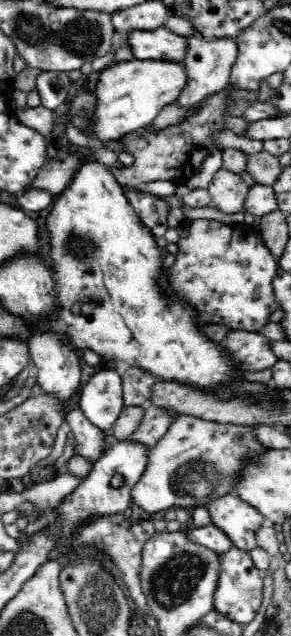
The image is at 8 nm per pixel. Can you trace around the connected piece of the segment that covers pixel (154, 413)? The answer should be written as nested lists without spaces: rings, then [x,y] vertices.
[[[145,405],[145,416],[143,422],[138,426],[138,430],[136,432],[132,432],[130,436],[126,437],[124,443],[128,443],[132,445],[144,445],[146,449],[152,449],[162,437],[166,435],[166,432],[169,430],[172,420],[167,417],[167,411],[172,410],[164,410],[163,408],[157,408],[157,406],[153,405]]]

